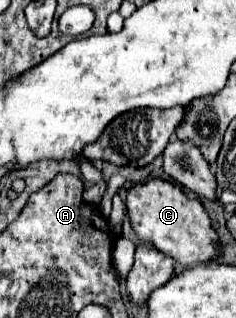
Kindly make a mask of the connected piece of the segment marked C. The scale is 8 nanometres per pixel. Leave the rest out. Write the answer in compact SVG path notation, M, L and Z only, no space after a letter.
M151 177L145 183L129 187L127 215L133 231L143 243L157 247L165 255L171 255L181 267L193 267L195 263L203 263L219 255L219 239L211 227L203 203L197 197L187 197L181 187L165 179Z

